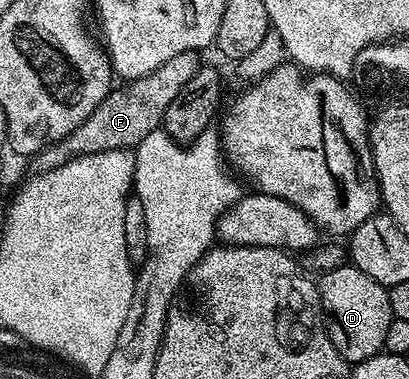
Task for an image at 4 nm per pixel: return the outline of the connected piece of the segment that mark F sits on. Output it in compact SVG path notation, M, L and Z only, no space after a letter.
M198 52L176 54L176 58L168 58L164 66L152 70L152 74L123 83L121 85L123 88L115 87L103 98L100 106L96 106L96 110L92 110L92 114L88 114L88 118L80 122L76 130L72 130L70 136L56 144L50 144L33 157L32 163L35 164L35 169L38 172L47 172L68 162L72 157L87 156L117 148L127 150L137 148L140 141L148 138L148 134L161 129L162 119L172 98L176 98L176 94L180 94L180 90L184 90L184 86L188 86L188 82L192 82L192 78L198 73L200 67L198 58L200 58Z

